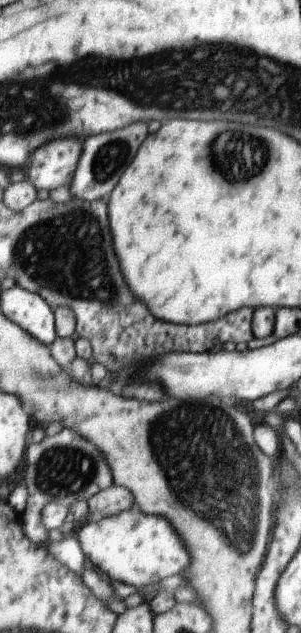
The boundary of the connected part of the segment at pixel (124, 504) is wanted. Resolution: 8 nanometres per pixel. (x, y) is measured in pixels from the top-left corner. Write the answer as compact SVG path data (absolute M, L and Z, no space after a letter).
M111 485L100 490L87 501L87 520L98 521L102 518L119 514L134 506L130 492L123 487Z

